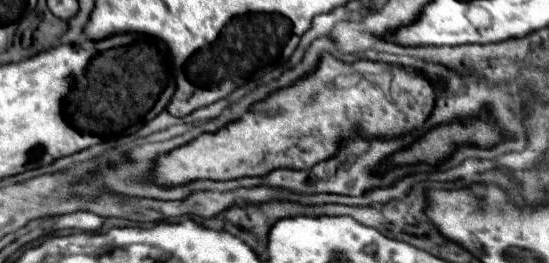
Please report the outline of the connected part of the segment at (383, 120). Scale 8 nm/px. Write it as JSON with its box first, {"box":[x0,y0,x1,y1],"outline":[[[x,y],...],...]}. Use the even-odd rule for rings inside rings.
{"box":[155,54,437,186],"outline":[[[323,54],[315,72],[311,72],[307,78],[301,78],[293,86],[271,94],[267,100],[255,104],[241,120],[223,126],[215,134],[201,134],[189,144],[173,150],[171,154],[161,156],[157,160],[155,180],[159,184],[175,186],[191,180],[233,180],[241,176],[263,176],[275,168],[305,170],[325,158],[331,158],[337,152],[337,142],[341,138],[355,136],[357,126],[363,130],[367,138],[401,136],[409,132],[411,128],[427,120],[429,112],[433,110],[435,96],[437,90],[433,90],[429,80],[413,70],[367,60],[345,64],[331,54]],[[339,76],[349,76],[349,88],[337,86]]]}

